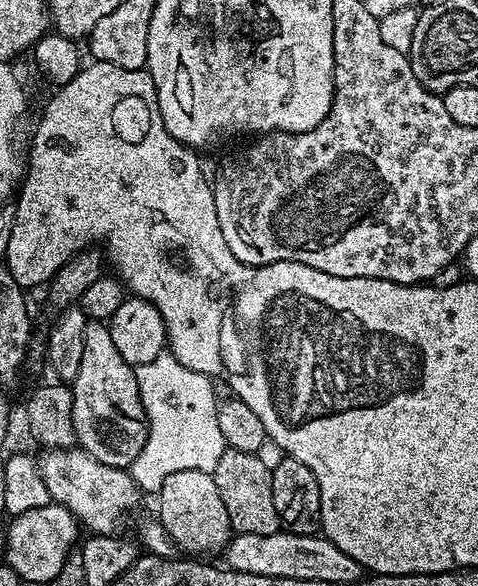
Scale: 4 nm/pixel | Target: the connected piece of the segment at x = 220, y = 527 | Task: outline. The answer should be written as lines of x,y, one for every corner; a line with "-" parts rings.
174,471
166,483
162,483
158,494
160,500
160,526
168,533
168,538
177,550
185,549
188,555
204,555
200,553
219,554
233,536
234,530
226,507
222,503
222,495
218,495
218,487
210,473
202,471

